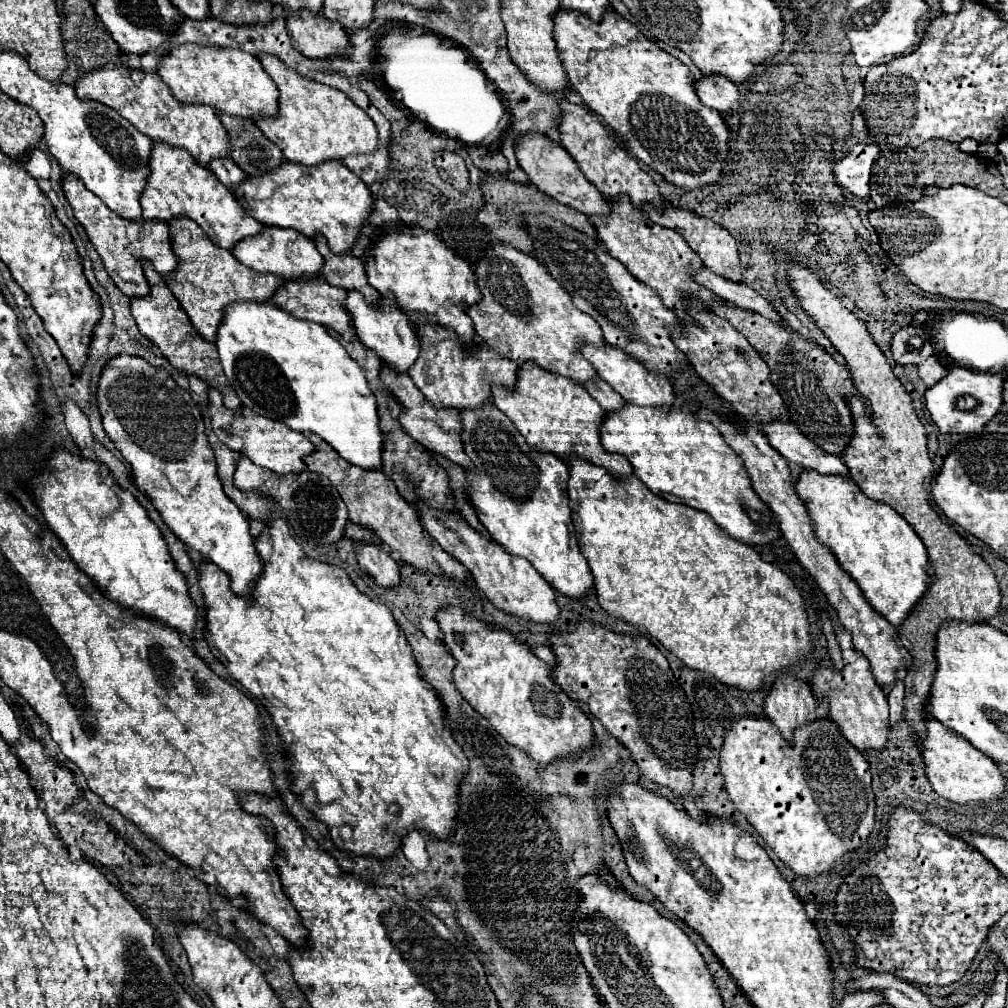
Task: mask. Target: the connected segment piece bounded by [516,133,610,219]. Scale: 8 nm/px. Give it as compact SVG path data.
M530 133L526 137L522 137L518 141L518 147L516 147L516 159L518 159L520 167L526 171L526 175L530 177L530 181L542 193L548 193L558 203L564 203L564 205L584 213L588 219L592 219L592 217L606 217L610 213L610 203L584 177L584 173L580 171L578 163L574 163L572 155L568 155L568 151L564 151L564 147L560 147L554 141L550 141L548 137L544 137L544 135L530 135Z

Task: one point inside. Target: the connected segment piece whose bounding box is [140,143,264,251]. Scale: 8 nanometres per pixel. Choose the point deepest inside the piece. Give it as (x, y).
(176, 187)

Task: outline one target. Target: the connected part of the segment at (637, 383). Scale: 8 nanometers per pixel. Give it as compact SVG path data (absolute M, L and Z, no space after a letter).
M586 345L586 347L582 347L582 355L594 365L598 375L608 385L612 385L612 389L616 393L622 395L622 399L626 403L638 405L638 407L672 407L676 403L676 395L674 395L672 383L668 379L664 379L662 375L650 373L642 363L638 363L630 355L622 353L622 349L612 347L612 345L604 345L604 347Z

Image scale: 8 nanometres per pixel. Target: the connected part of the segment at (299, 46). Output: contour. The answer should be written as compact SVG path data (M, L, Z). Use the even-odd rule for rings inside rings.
M308 11L288 13L286 27L296 51L308 59L328 59L334 55L346 57L352 51L346 31L324 15L312 15Z

